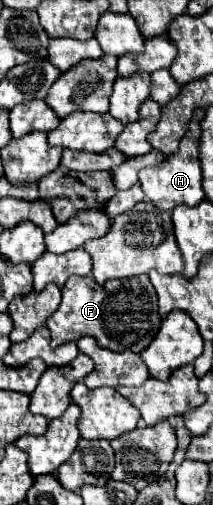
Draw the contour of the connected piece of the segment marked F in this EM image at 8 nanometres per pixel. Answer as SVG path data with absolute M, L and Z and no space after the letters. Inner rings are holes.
M137 275L129 279L113 279L105 285L97 285L93 277L69 277L61 289L63 299L59 309L49 317L47 327L51 331L51 343L75 343L77 339L91 335L97 345L109 351L141 353L157 335L161 317L157 311L157 295L149 281L149 275Z

